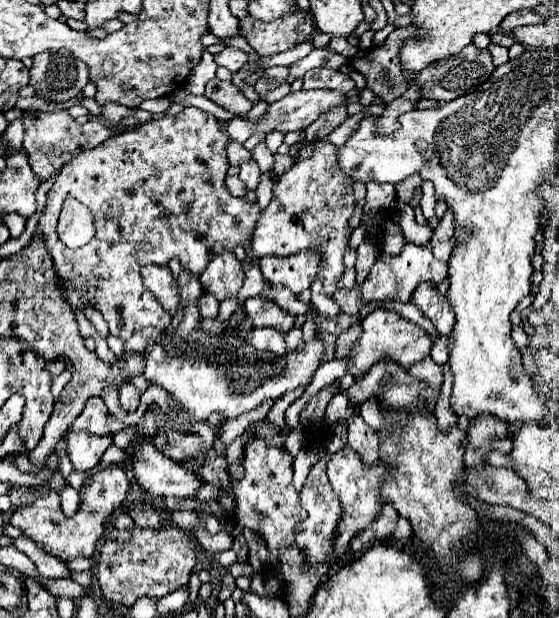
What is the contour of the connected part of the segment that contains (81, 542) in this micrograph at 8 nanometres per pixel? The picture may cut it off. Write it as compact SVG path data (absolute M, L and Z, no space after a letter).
M105 467L97 471L93 481L83 489L79 509L73 517L65 517L60 503L60 496L51 492L38 498L29 507L16 507L10 517L10 524L19 527L25 537L33 539L45 553L59 557L63 563L73 557L93 557L97 541L103 537L109 517L125 503L129 491L129 479L121 467Z

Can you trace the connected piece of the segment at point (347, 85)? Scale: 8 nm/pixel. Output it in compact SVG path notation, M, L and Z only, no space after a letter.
M311 69L311 71L307 71L307 75L303 79L303 89L319 89L319 87L349 93L355 89L355 81L349 75L335 71L335 69Z

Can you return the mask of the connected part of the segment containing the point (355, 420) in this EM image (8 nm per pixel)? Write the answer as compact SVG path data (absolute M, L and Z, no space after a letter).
M353 415L347 421L347 435L349 447L353 447L363 463L377 463L379 461L379 439L375 431L361 419L361 415Z

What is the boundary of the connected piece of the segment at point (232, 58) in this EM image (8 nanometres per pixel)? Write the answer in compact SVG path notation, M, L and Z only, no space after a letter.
M225 47L221 53L215 55L217 65L227 67L231 73L239 71L247 61L249 61L249 53L241 51L241 49L233 49L233 47Z

